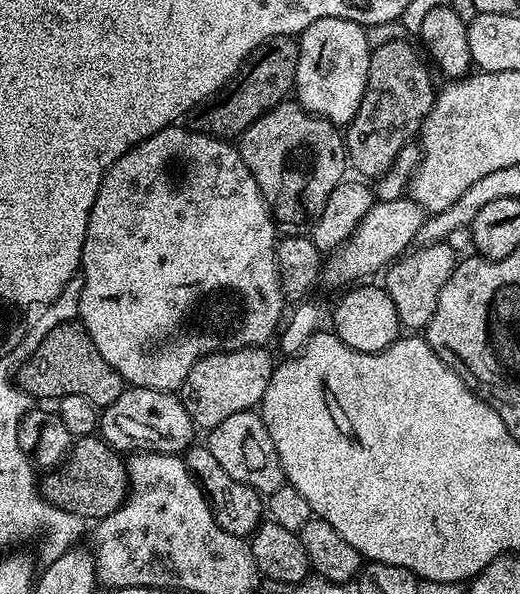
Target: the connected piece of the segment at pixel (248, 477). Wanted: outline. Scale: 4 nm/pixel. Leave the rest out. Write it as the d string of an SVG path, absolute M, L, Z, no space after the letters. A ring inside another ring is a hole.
M254 410L236 412L236 416L228 416L228 420L209 431L208 438L212 456L220 460L220 468L224 468L232 480L240 480L240 484L251 486L263 496L269 496L284 485L280 456L276 456L276 444L272 444L272 436L268 436L261 413Z

